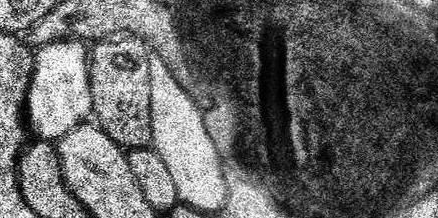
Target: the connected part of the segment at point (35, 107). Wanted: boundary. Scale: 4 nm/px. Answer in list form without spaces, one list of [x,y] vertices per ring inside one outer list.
[[[53,41],[35,52],[33,79],[26,99],[26,121],[39,140],[60,141],[92,116],[89,48],[82,41]]]

